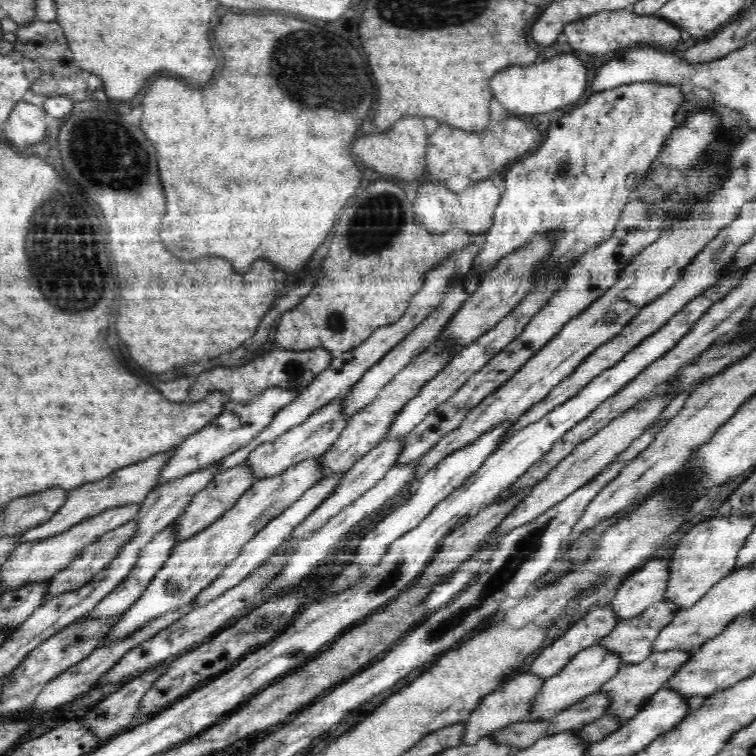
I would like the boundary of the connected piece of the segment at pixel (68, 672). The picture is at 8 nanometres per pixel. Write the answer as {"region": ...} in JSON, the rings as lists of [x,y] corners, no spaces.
{"region":[[[186,603],[182,605],[179,609],[174,609],[168,611],[166,614],[163,614],[161,617],[157,619],[152,619],[145,624],[145,627],[141,629],[135,630],[132,634],[129,634],[124,640],[112,641],[107,645],[102,645],[101,647],[96,647],[96,650],[93,650],[84,660],[78,662],[78,664],[72,665],[70,668],[67,668],[62,674],[59,674],[44,685],[44,688],[41,690],[40,694],[37,696],[36,700],[34,700],[34,704],[32,707],[36,709],[38,712],[48,712],[52,711],[60,706],[64,706],[67,702],[72,702],[76,697],[82,696],[84,693],[88,693],[92,688],[95,688],[99,685],[100,678],[104,676],[104,674],[110,672],[126,654],[126,652],[132,650],[136,644],[142,644],[142,642],[146,642],[146,640],[150,640],[156,634],[156,632],[160,632],[162,628],[166,628],[166,626],[170,626],[170,624],[174,624],[177,620],[180,620],[185,614],[190,612],[190,603]]]}

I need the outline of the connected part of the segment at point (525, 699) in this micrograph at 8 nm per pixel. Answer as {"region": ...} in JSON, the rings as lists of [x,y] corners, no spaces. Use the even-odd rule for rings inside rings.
{"region":[[[519,674],[518,678],[510,678],[508,684],[502,684],[498,690],[491,690],[482,696],[481,700],[470,712],[463,726],[464,732],[461,736],[461,744],[473,745],[478,739],[488,737],[492,732],[505,728],[509,724],[525,721],[529,716],[530,704],[537,695],[544,679],[534,674]]]}

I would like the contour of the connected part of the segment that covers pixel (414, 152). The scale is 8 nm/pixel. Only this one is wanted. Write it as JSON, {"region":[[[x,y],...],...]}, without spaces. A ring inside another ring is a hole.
{"region":[[[404,116],[394,121],[393,125],[384,132],[376,131],[372,136],[362,136],[354,142],[354,154],[370,166],[372,170],[386,176],[394,176],[404,182],[418,180],[425,170],[425,156],[427,151],[426,127],[422,118],[418,116]]]}

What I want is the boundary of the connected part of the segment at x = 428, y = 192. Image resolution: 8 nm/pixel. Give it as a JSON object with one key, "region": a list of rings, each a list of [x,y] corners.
{"region":[[[430,179],[417,190],[414,212],[422,227],[431,233],[442,233],[450,227],[462,227],[470,234],[484,234],[492,226],[493,212],[500,197],[498,186],[491,179],[476,181],[460,193],[454,193],[444,183]]]}

